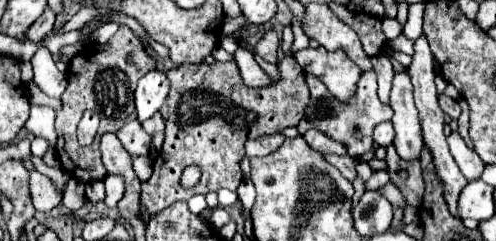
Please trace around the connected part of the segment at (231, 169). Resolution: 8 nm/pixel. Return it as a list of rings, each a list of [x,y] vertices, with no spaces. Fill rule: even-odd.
[[[293,56],[283,58],[281,78],[269,88],[249,88],[243,86],[243,78],[239,78],[239,68],[235,62],[217,62],[217,64],[201,64],[201,66],[177,66],[167,70],[169,78],[169,96],[167,102],[161,106],[161,116],[165,120],[165,142],[161,148],[159,158],[153,162],[153,176],[149,182],[141,186],[141,202],[147,206],[149,216],[155,216],[163,208],[171,206],[173,202],[187,202],[193,194],[207,194],[217,192],[221,188],[237,190],[243,180],[239,160],[245,156],[245,142],[249,136],[259,138],[261,134],[275,134],[289,126],[297,126],[303,118],[303,110],[309,102],[309,88],[303,80],[301,66],[295,62]],[[187,164],[197,164],[201,168],[201,180],[193,188],[181,186],[181,174]]]

